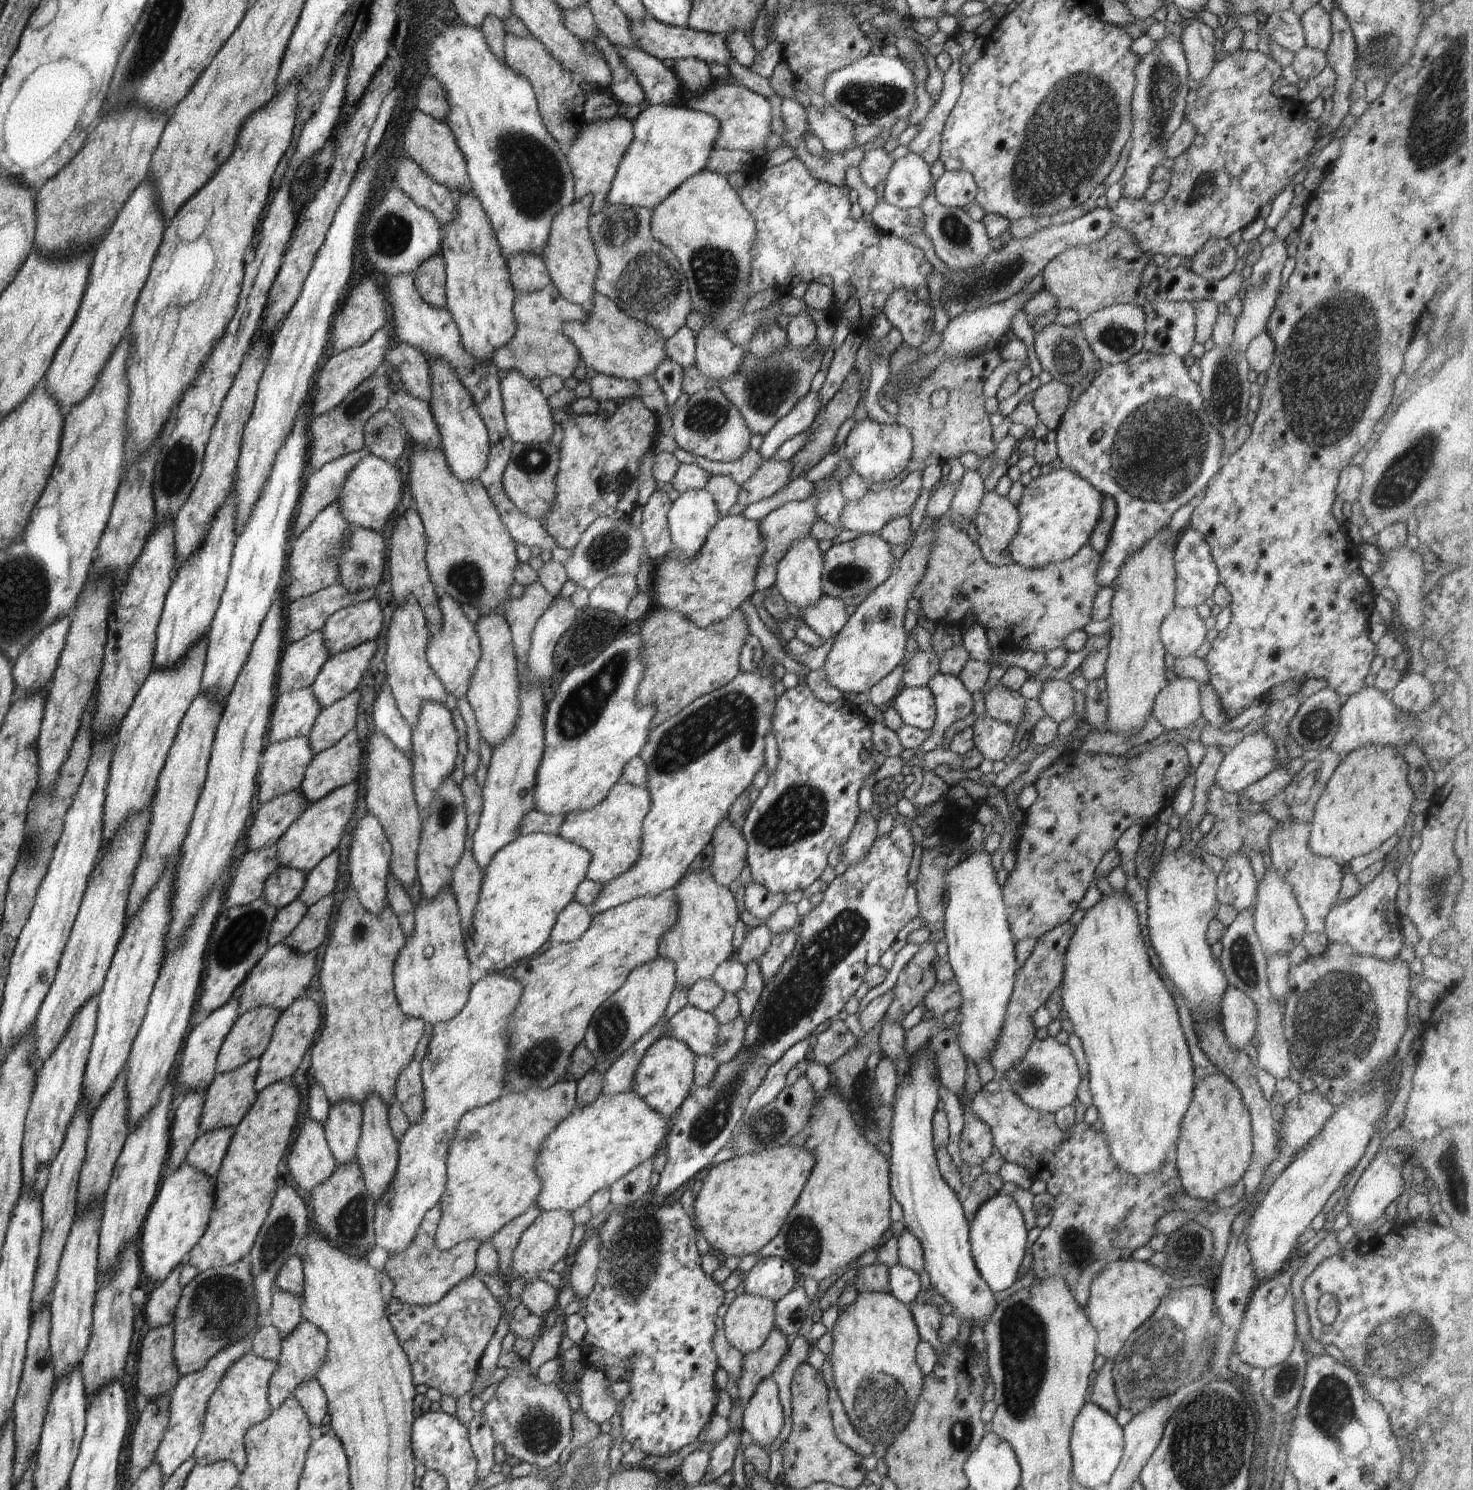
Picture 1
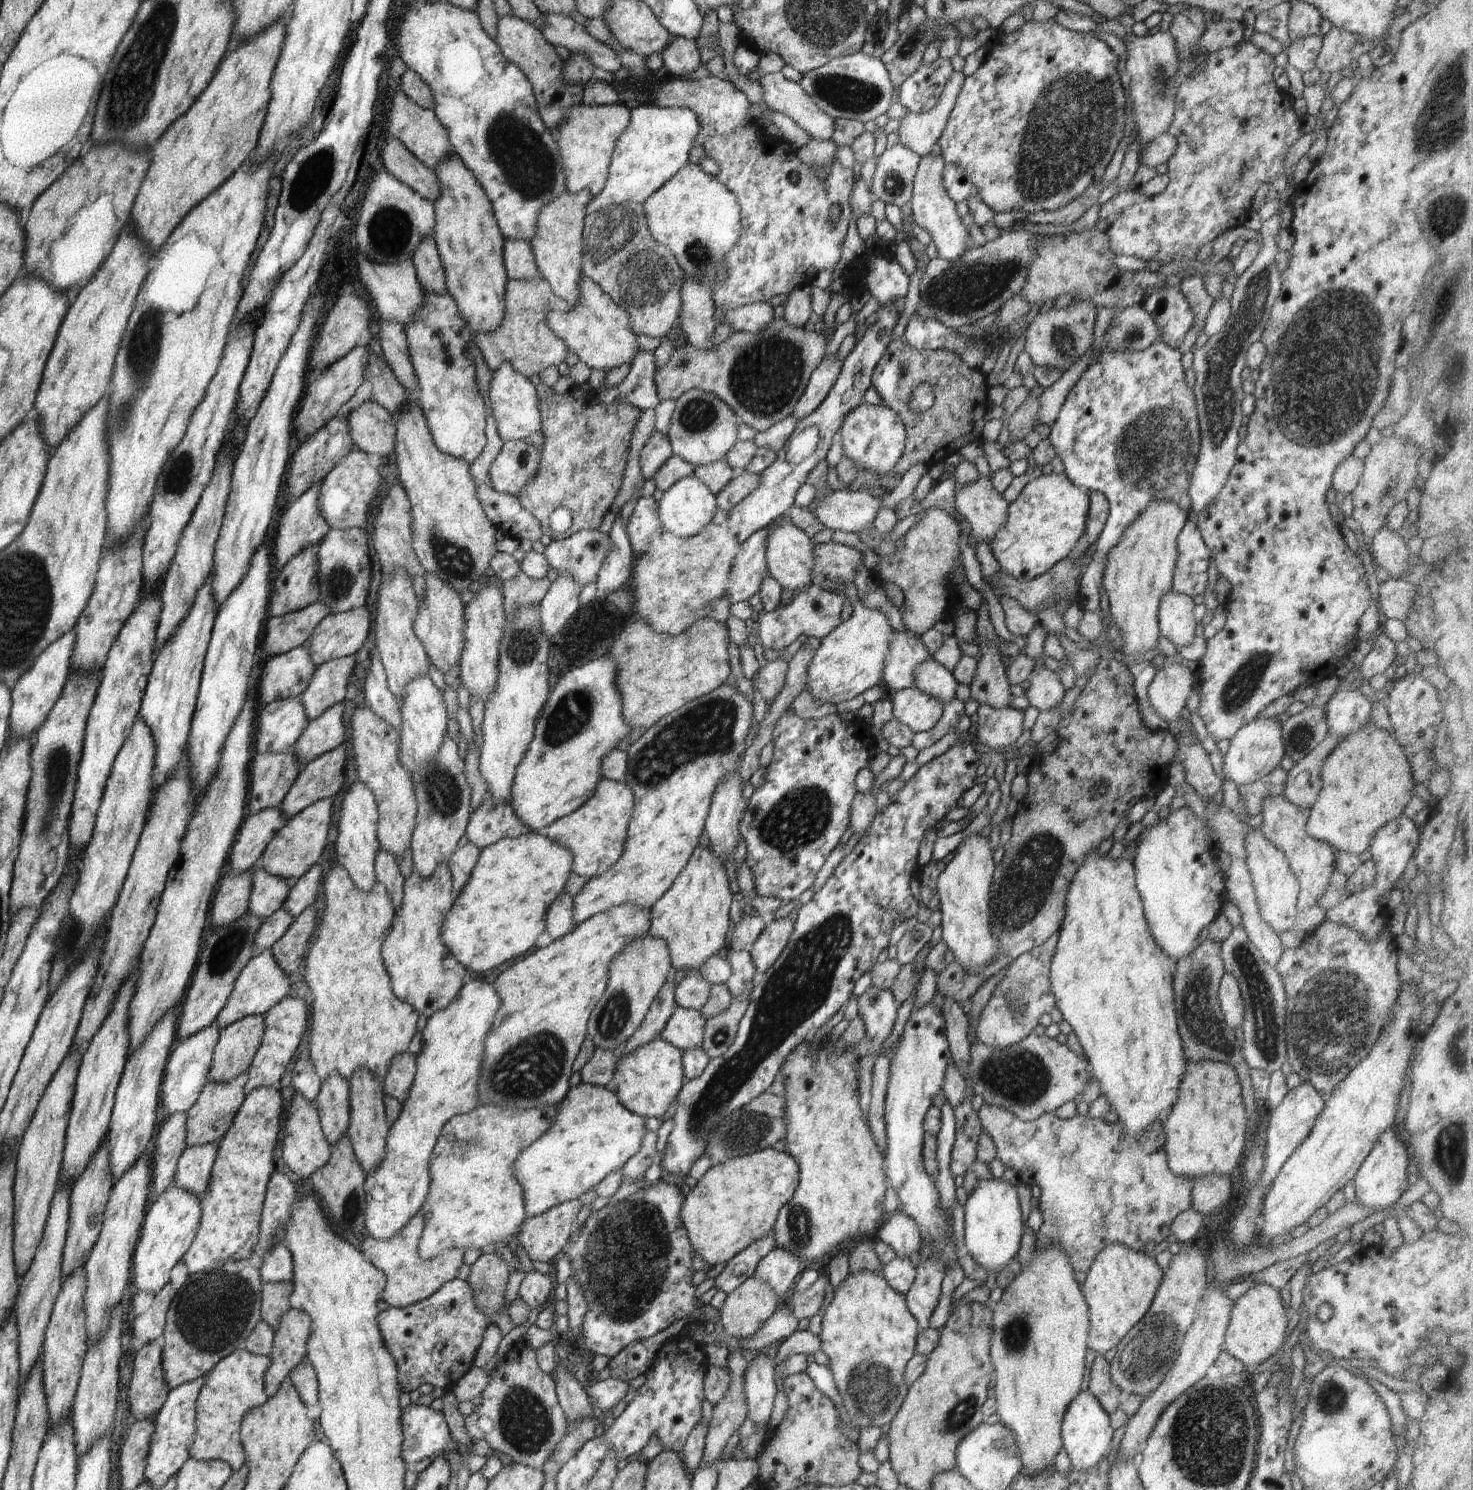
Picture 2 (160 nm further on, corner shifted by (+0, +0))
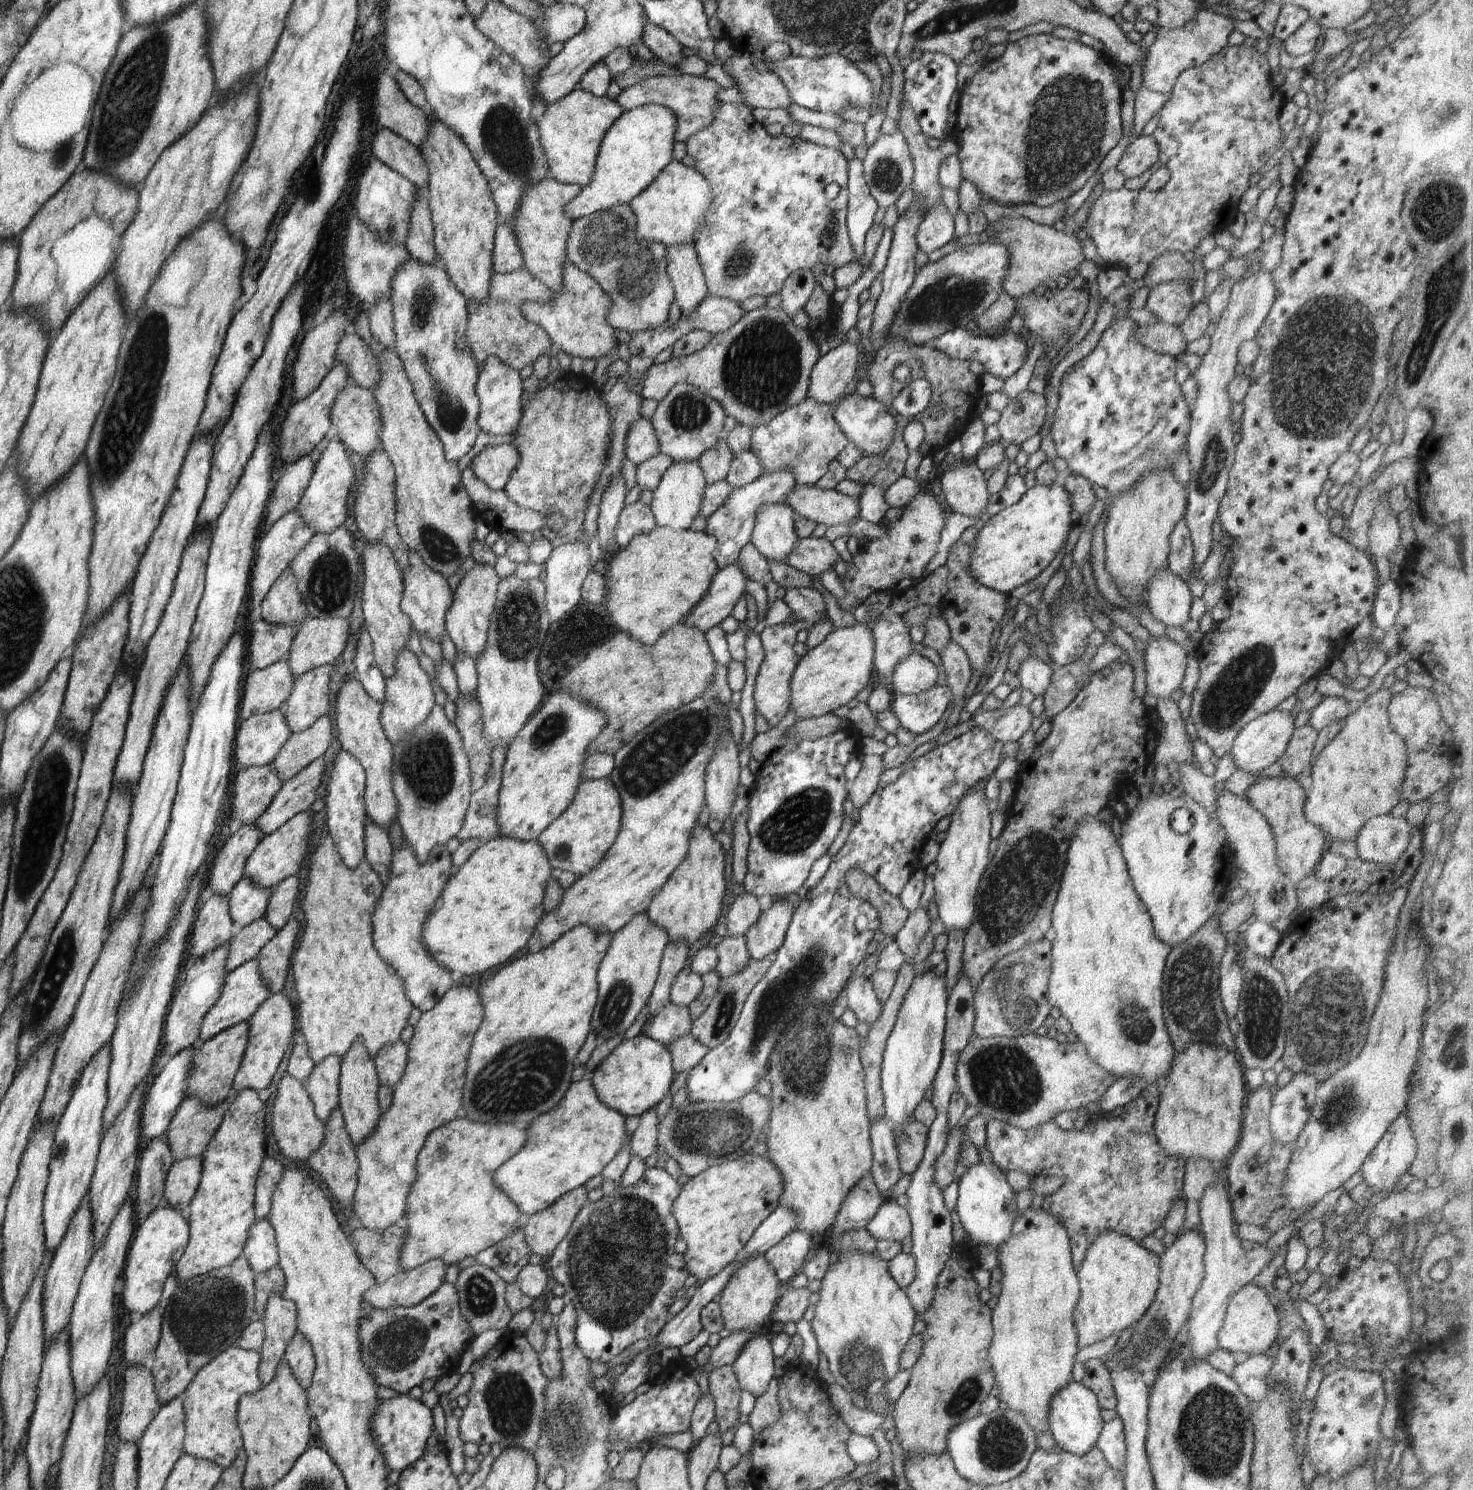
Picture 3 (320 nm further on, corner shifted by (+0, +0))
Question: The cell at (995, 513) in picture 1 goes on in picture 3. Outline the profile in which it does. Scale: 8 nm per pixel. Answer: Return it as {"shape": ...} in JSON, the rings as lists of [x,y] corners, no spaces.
{"shape":[[[963,461],[945,467],[941,488],[952,513],[972,518],[983,513],[991,495],[983,471],[976,463]]]}

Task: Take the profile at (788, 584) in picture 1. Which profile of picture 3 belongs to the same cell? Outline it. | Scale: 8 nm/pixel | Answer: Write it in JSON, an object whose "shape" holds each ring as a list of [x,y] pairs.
{"shape":[[[784,503],[763,504],[756,513],[751,543],[767,560],[783,562],[792,554],[799,539],[793,513],[794,510]]]}

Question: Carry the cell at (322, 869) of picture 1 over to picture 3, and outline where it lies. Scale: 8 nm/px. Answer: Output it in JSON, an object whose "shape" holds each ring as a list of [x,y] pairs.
{"shape":[[[291,876],[270,888],[268,906],[264,911],[264,918],[272,925],[276,932],[282,930],[291,919],[293,906],[298,898],[298,878]]]}

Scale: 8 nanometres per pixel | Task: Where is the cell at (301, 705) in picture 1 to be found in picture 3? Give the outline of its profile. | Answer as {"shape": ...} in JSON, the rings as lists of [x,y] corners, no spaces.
{"shape":[[[281,709],[239,722],[233,742],[232,776],[250,767],[270,764],[291,734]]]}

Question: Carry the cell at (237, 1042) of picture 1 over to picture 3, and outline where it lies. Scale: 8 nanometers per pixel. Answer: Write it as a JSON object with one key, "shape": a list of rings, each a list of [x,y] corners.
{"shape":[[[248,1022],[231,1026],[223,1030],[220,1034],[209,1038],[207,1041],[201,1041],[196,1046],[197,1050],[193,1052],[192,1068],[189,1072],[189,1079],[185,1086],[186,1098],[196,1098],[204,1107],[217,1107],[228,1099],[233,1093],[233,1080],[243,1059],[249,1036]]]}

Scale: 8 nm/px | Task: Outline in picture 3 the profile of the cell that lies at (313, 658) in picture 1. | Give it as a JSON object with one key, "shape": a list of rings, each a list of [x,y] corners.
{"shape":[[[288,658],[259,671],[250,672],[244,680],[244,689],[241,692],[240,722],[252,715],[281,709],[295,680],[296,676],[291,671]]]}

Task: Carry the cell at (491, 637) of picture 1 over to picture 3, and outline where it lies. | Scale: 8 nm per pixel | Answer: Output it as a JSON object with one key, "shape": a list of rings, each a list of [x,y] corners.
{"shape":[[[476,563],[465,573],[455,592],[452,592],[452,602],[445,614],[445,629],[457,652],[468,653],[474,660],[479,657],[488,638],[489,616],[494,610],[499,580],[493,566]]]}

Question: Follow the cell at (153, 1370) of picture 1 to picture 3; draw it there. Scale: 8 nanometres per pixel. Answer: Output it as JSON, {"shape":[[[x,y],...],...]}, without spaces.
{"shape":[[[143,1366],[128,1367],[122,1394],[116,1434],[121,1444],[138,1443],[162,1406],[155,1393],[150,1370]]]}

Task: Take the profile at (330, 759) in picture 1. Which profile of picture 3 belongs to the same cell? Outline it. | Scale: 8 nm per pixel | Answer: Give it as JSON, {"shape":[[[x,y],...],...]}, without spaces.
{"shape":[[[323,757],[317,758],[282,785],[267,809],[253,822],[263,837],[278,830],[293,816],[306,811],[316,800],[316,790],[327,777],[324,763]]]}

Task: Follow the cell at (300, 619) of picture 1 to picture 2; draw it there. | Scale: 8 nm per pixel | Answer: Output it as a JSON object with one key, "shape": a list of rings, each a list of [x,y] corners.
{"shape":[[[316,602],[301,611],[270,617],[266,622],[264,642],[260,645],[262,654],[276,656],[306,645],[313,630],[328,614],[329,608]]]}

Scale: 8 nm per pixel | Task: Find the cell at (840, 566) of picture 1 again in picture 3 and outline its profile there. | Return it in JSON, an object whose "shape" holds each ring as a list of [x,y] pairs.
{"shape":[[[812,536],[799,538],[792,549],[792,554],[788,555],[787,560],[784,559],[783,562],[813,577],[832,569],[839,558],[841,559],[830,541]]]}

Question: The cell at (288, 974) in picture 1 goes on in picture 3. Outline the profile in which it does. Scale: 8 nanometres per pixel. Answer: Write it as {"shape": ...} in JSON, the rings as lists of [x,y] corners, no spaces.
{"shape":[[[252,959],[242,966],[229,972],[224,979],[222,992],[216,1004],[204,1015],[199,1032],[199,1042],[207,1041],[209,1038],[220,1034],[223,1030],[231,1026],[247,1022],[256,1012],[256,1009],[272,995],[268,987],[263,983],[263,978],[259,973],[259,964],[256,959]]]}

